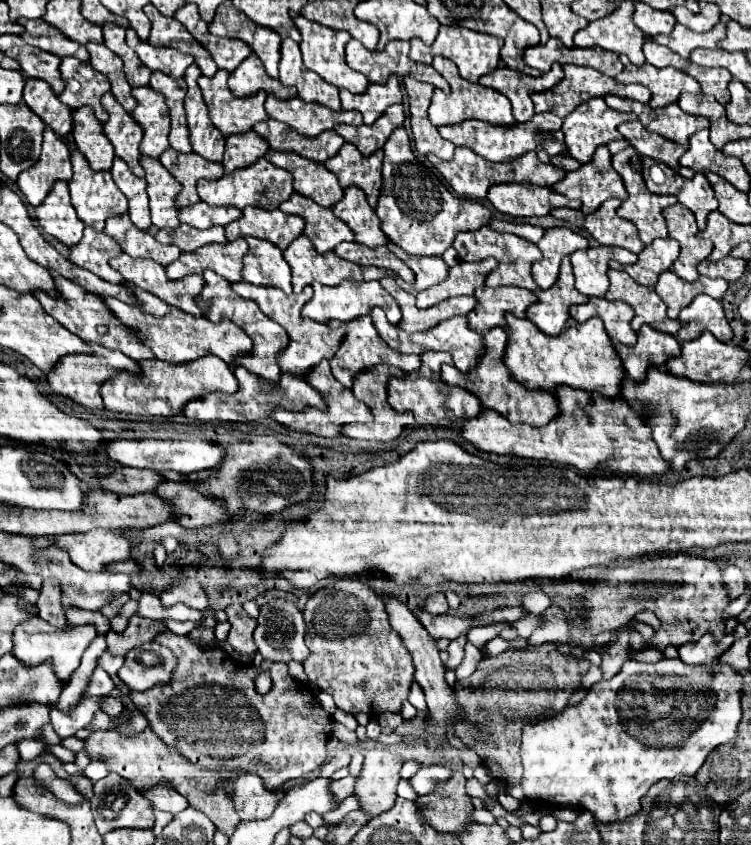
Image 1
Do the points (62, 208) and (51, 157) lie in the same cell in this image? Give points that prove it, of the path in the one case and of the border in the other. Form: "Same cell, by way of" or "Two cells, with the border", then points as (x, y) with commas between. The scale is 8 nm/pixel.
Two cells, with the border (35, 208), (38, 207), (38, 205), (41, 205), (47, 199), (49, 192), (52, 191), (54, 185), (58, 181), (69, 182)

